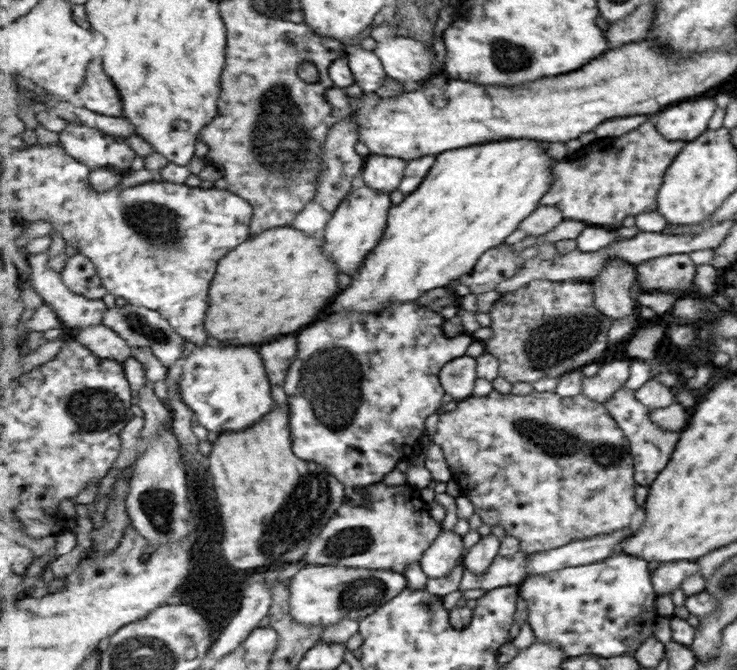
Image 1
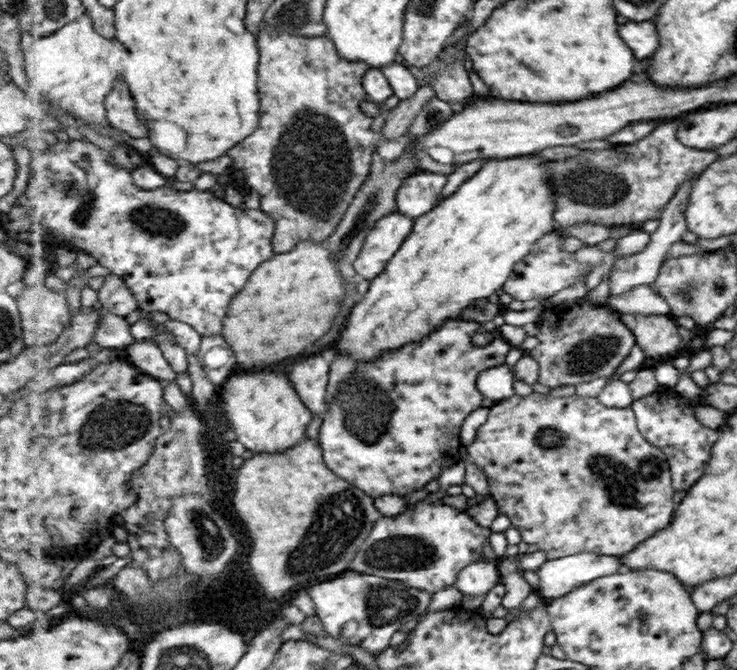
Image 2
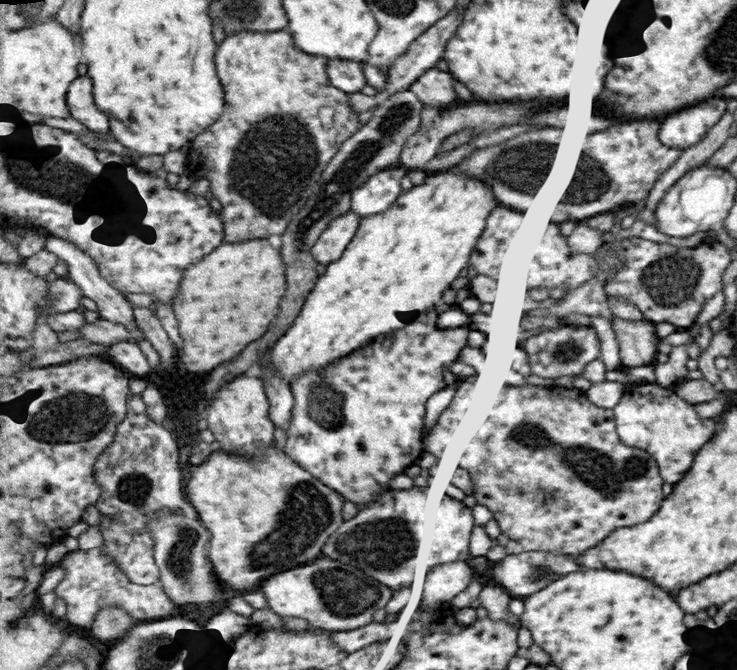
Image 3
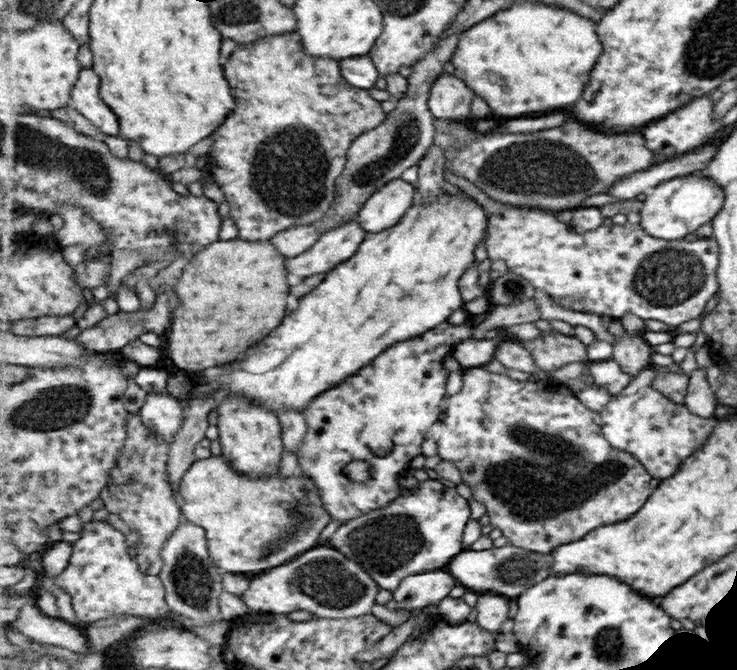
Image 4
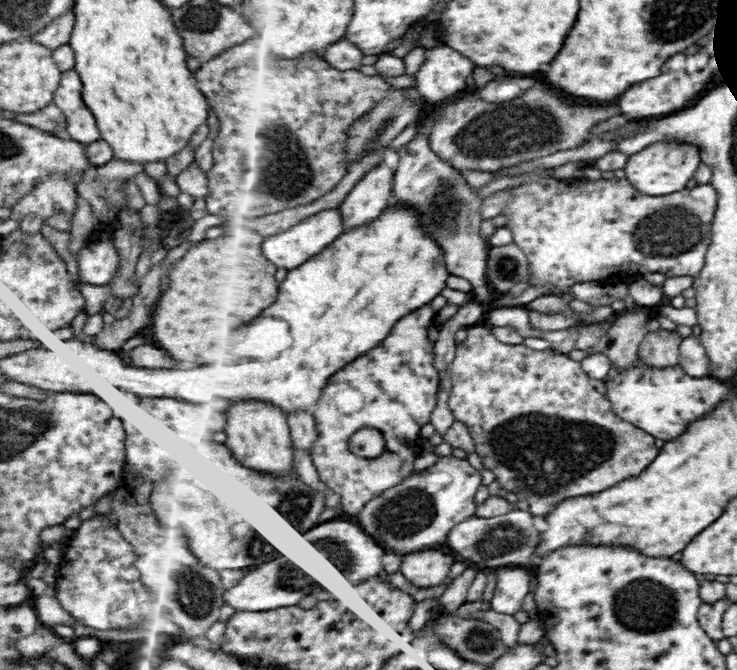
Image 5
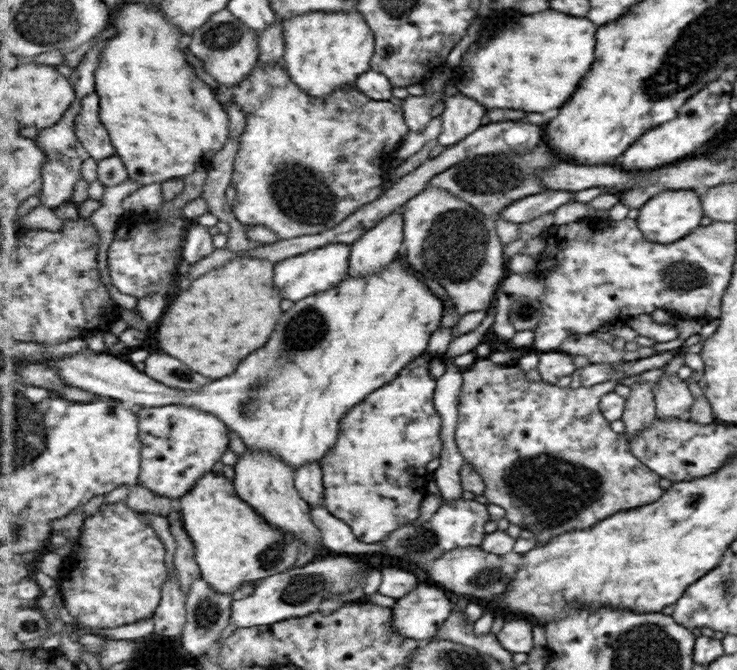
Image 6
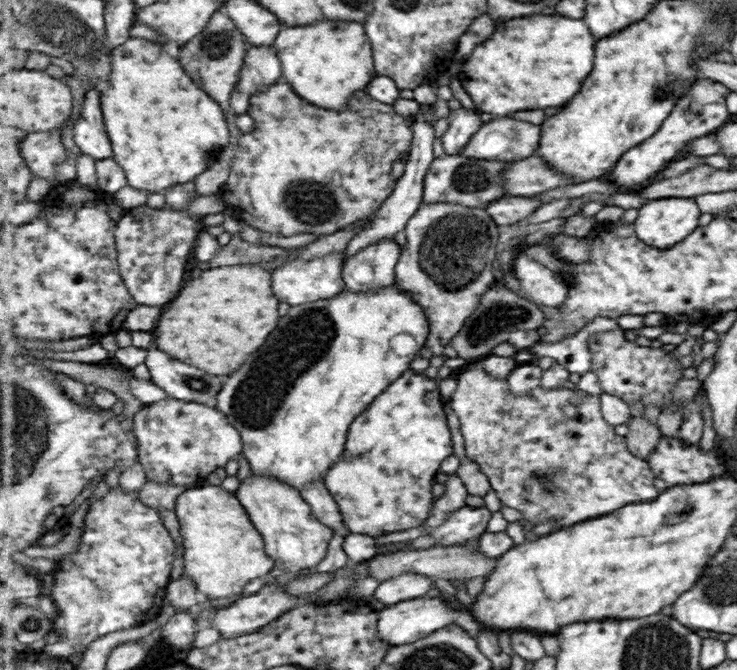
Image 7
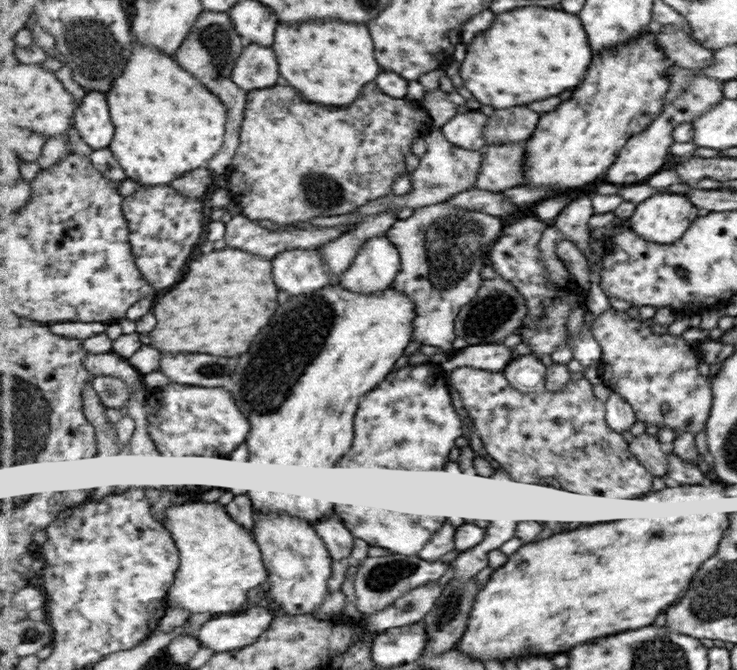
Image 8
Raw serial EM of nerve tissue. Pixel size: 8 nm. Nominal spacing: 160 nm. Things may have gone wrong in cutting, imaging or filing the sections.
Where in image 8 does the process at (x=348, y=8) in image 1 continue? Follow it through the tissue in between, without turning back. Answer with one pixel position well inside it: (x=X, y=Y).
(x=329, y=63)

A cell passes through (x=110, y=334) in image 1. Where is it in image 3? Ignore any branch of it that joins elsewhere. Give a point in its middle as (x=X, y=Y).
(x=129, y=355)

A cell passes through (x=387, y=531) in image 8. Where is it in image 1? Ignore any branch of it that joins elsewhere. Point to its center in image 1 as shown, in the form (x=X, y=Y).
(x=359, y=397)

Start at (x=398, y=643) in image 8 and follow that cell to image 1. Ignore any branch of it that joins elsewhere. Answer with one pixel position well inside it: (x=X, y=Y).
(x=448, y=552)

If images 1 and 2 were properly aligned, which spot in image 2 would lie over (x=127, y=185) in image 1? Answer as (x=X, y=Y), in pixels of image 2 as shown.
(x=157, y=196)

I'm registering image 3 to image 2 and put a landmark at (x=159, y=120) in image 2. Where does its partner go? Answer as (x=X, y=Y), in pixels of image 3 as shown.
(x=123, y=107)

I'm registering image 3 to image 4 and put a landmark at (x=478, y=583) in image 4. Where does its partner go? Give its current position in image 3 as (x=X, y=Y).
(x=491, y=588)

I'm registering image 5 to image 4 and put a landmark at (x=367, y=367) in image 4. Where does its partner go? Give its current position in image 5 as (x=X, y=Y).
(x=365, y=340)

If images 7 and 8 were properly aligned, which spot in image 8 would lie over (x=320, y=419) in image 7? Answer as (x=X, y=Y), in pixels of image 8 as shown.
(x=320, y=401)

